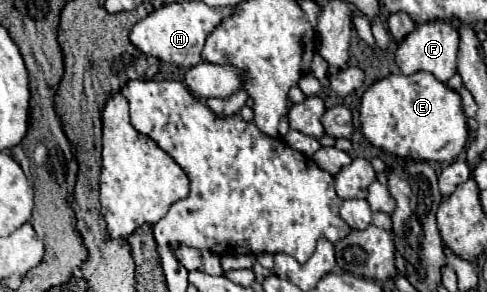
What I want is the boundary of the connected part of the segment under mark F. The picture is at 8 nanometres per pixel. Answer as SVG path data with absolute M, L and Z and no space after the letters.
M445 20L419 24L403 42L397 46L395 60L403 74L415 74L419 70L431 72L437 80L447 82L457 72L457 52L459 52L459 32Z

